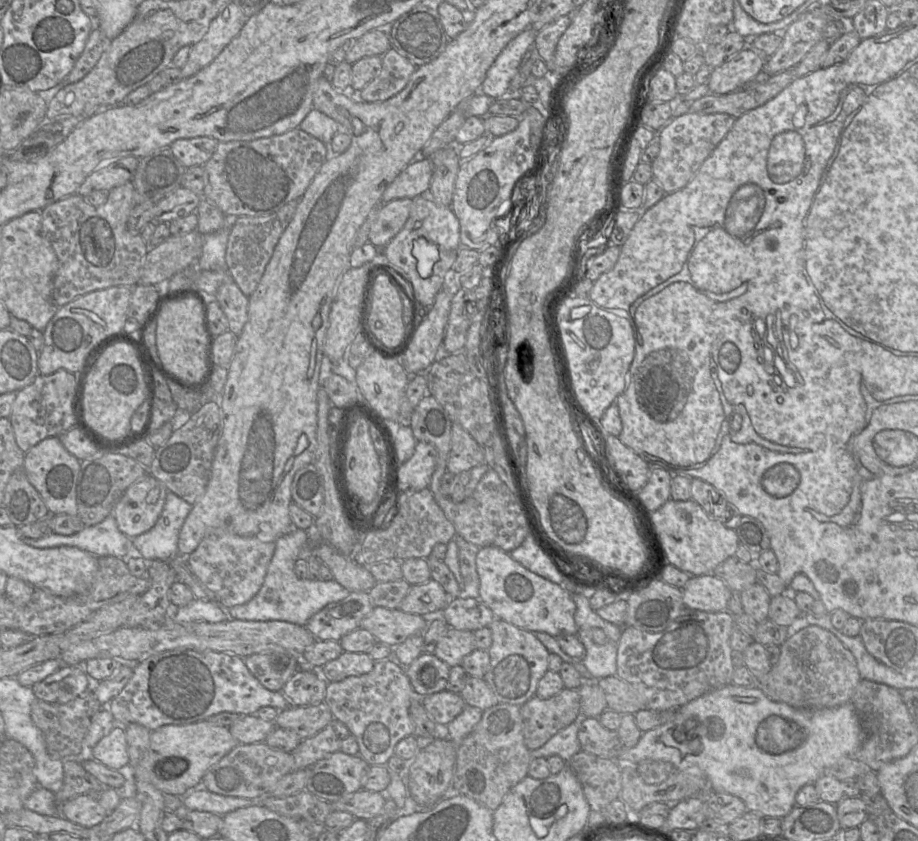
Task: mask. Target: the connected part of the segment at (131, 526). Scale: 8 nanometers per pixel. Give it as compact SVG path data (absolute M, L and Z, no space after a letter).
M149 473L131 484L112 511L118 529L129 538L147 532L157 522L166 494L166 486Z

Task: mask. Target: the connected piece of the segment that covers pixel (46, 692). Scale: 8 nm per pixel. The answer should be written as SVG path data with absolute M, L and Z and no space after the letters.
M62 665L56 672L34 684L32 690L36 698L58 706L78 697L85 697L91 686L92 681L86 671Z

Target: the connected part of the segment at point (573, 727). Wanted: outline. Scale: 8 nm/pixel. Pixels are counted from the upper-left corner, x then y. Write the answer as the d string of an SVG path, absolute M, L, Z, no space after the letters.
M579 713L576 719L566 728L552 736L543 746L530 752L533 758L548 758L552 755L560 756L566 763L573 755L581 751L578 739L580 725L587 717Z

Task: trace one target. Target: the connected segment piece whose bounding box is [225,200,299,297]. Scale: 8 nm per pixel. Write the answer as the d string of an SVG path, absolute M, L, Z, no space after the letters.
M293 200L269 215L230 219L231 230L225 256L227 271L245 296L251 296L258 286L275 246L293 218L298 201Z

